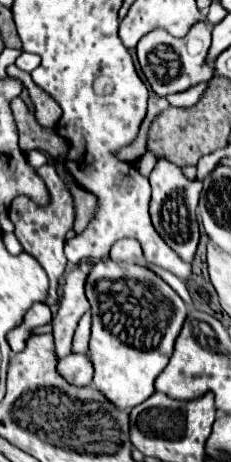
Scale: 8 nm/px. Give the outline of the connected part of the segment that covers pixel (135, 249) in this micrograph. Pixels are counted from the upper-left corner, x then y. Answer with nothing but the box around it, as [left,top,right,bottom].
[110,238,142,262]

